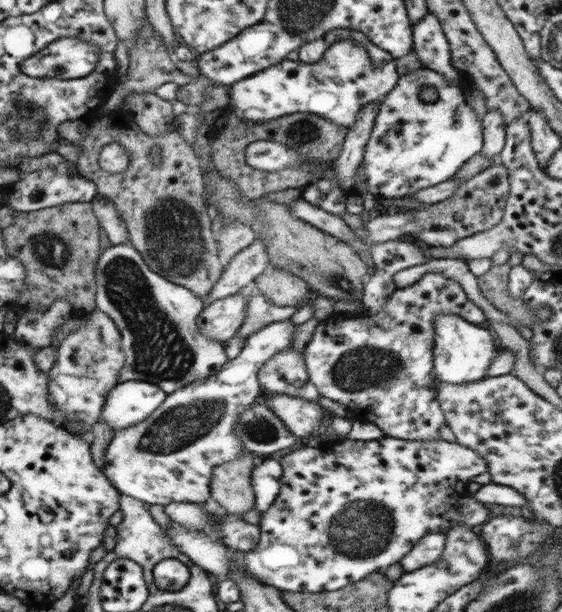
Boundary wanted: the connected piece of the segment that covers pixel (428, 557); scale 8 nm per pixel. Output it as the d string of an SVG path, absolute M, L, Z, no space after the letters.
M427 534L398 563L405 571L423 569L442 558L446 546L446 534Z

